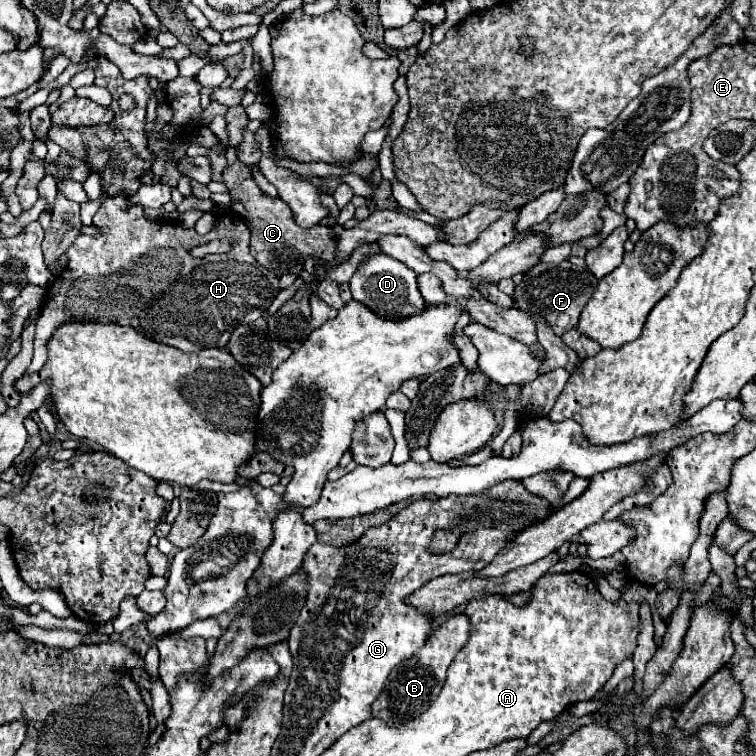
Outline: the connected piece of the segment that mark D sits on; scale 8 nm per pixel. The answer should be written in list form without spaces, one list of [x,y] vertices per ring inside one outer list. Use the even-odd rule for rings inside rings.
[[[376,253],[362,261],[350,279],[352,297],[382,317],[406,317],[424,309],[424,299],[416,287],[416,273],[386,253]]]

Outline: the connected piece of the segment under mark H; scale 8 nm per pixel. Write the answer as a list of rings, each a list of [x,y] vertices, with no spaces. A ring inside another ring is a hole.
[[[116,195],[106,197],[94,215],[94,225],[100,229],[100,237],[80,235],[66,251],[68,267],[56,277],[56,281],[48,287],[44,307],[40,311],[40,319],[36,323],[36,339],[34,339],[34,357],[26,375],[38,373],[48,357],[48,341],[52,333],[64,323],[120,323],[134,327],[140,335],[146,335],[152,341],[172,345],[184,353],[200,351],[206,347],[226,347],[232,331],[238,325],[248,325],[256,321],[274,301],[280,291],[278,277],[266,267],[258,265],[258,261],[248,251],[250,229],[244,219],[224,213],[218,215],[218,225],[206,235],[198,235],[194,229],[182,229],[170,221],[148,221],[144,209],[134,207],[128,197]],[[212,239],[228,239],[232,241],[232,249],[222,255],[194,257],[190,249],[198,245],[206,245]]]

